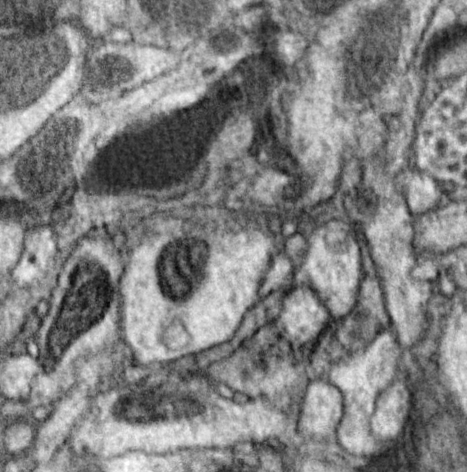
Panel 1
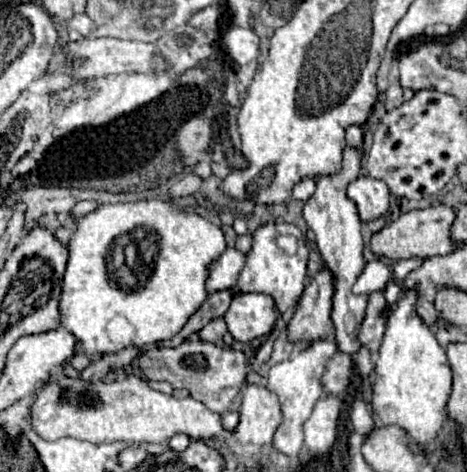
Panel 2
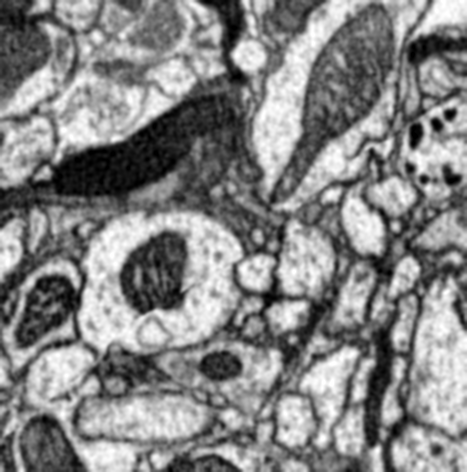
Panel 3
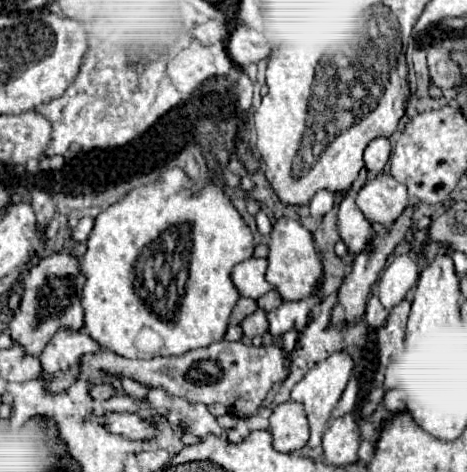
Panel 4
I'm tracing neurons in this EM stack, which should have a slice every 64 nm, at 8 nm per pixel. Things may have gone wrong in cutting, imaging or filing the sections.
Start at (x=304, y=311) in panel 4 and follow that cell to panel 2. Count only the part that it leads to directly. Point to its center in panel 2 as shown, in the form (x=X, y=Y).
(x=250, y=317)

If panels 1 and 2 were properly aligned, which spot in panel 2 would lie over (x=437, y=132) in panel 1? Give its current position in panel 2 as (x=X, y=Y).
(x=394, y=143)

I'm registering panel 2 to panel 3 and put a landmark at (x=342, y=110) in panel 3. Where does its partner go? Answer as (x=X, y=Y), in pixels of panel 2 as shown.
(x=326, y=98)

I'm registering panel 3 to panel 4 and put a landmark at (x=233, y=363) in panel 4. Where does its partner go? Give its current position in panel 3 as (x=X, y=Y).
(x=239, y=358)

